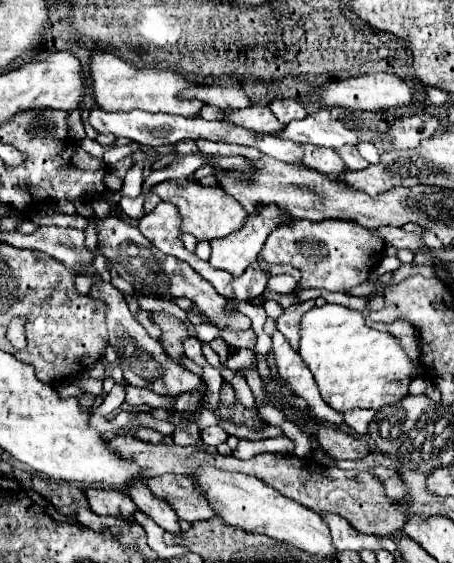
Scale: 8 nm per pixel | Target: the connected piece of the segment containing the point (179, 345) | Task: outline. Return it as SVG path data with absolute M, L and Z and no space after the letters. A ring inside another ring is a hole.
M153 312L151 320L161 328L161 338L159 338L159 342L161 342L161 346L165 348L167 356L169 356L173 362L181 364L181 360L183 360L183 356L185 356L185 354L183 354L183 342L189 338L187 326L185 326L179 318L175 318L173 314L167 314L167 312Z

